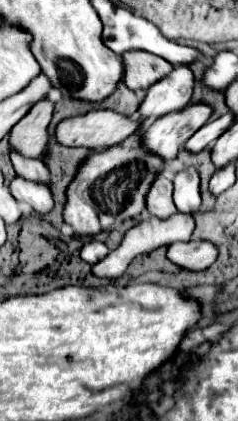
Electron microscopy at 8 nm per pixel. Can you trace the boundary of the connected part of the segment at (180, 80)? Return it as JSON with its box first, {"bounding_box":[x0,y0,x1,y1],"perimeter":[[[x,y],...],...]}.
{"bounding_box":[137,65,193,121],"perimeter":[[[177,65],[167,77],[153,83],[145,91],[145,99],[137,109],[143,121],[153,121],[167,113],[183,109],[193,93],[193,73],[185,65]]]}

